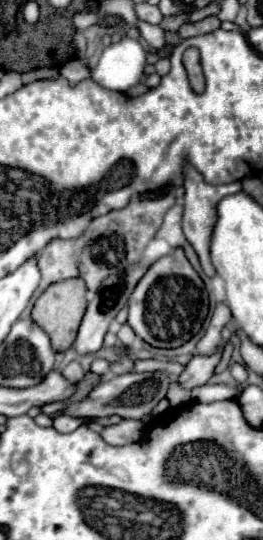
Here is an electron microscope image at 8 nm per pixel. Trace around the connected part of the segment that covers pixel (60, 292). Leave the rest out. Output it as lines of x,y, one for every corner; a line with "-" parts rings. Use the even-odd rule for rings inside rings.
69,278
69,280
63,280
63,282
51,284
39,296
39,300
35,302
33,320
49,334
55,352
63,352
63,350
71,348
71,344
73,344
75,336
77,336
77,328
79,328
79,324
83,320
83,314
85,314
85,308
87,308
85,294
87,294
85,282
81,278

